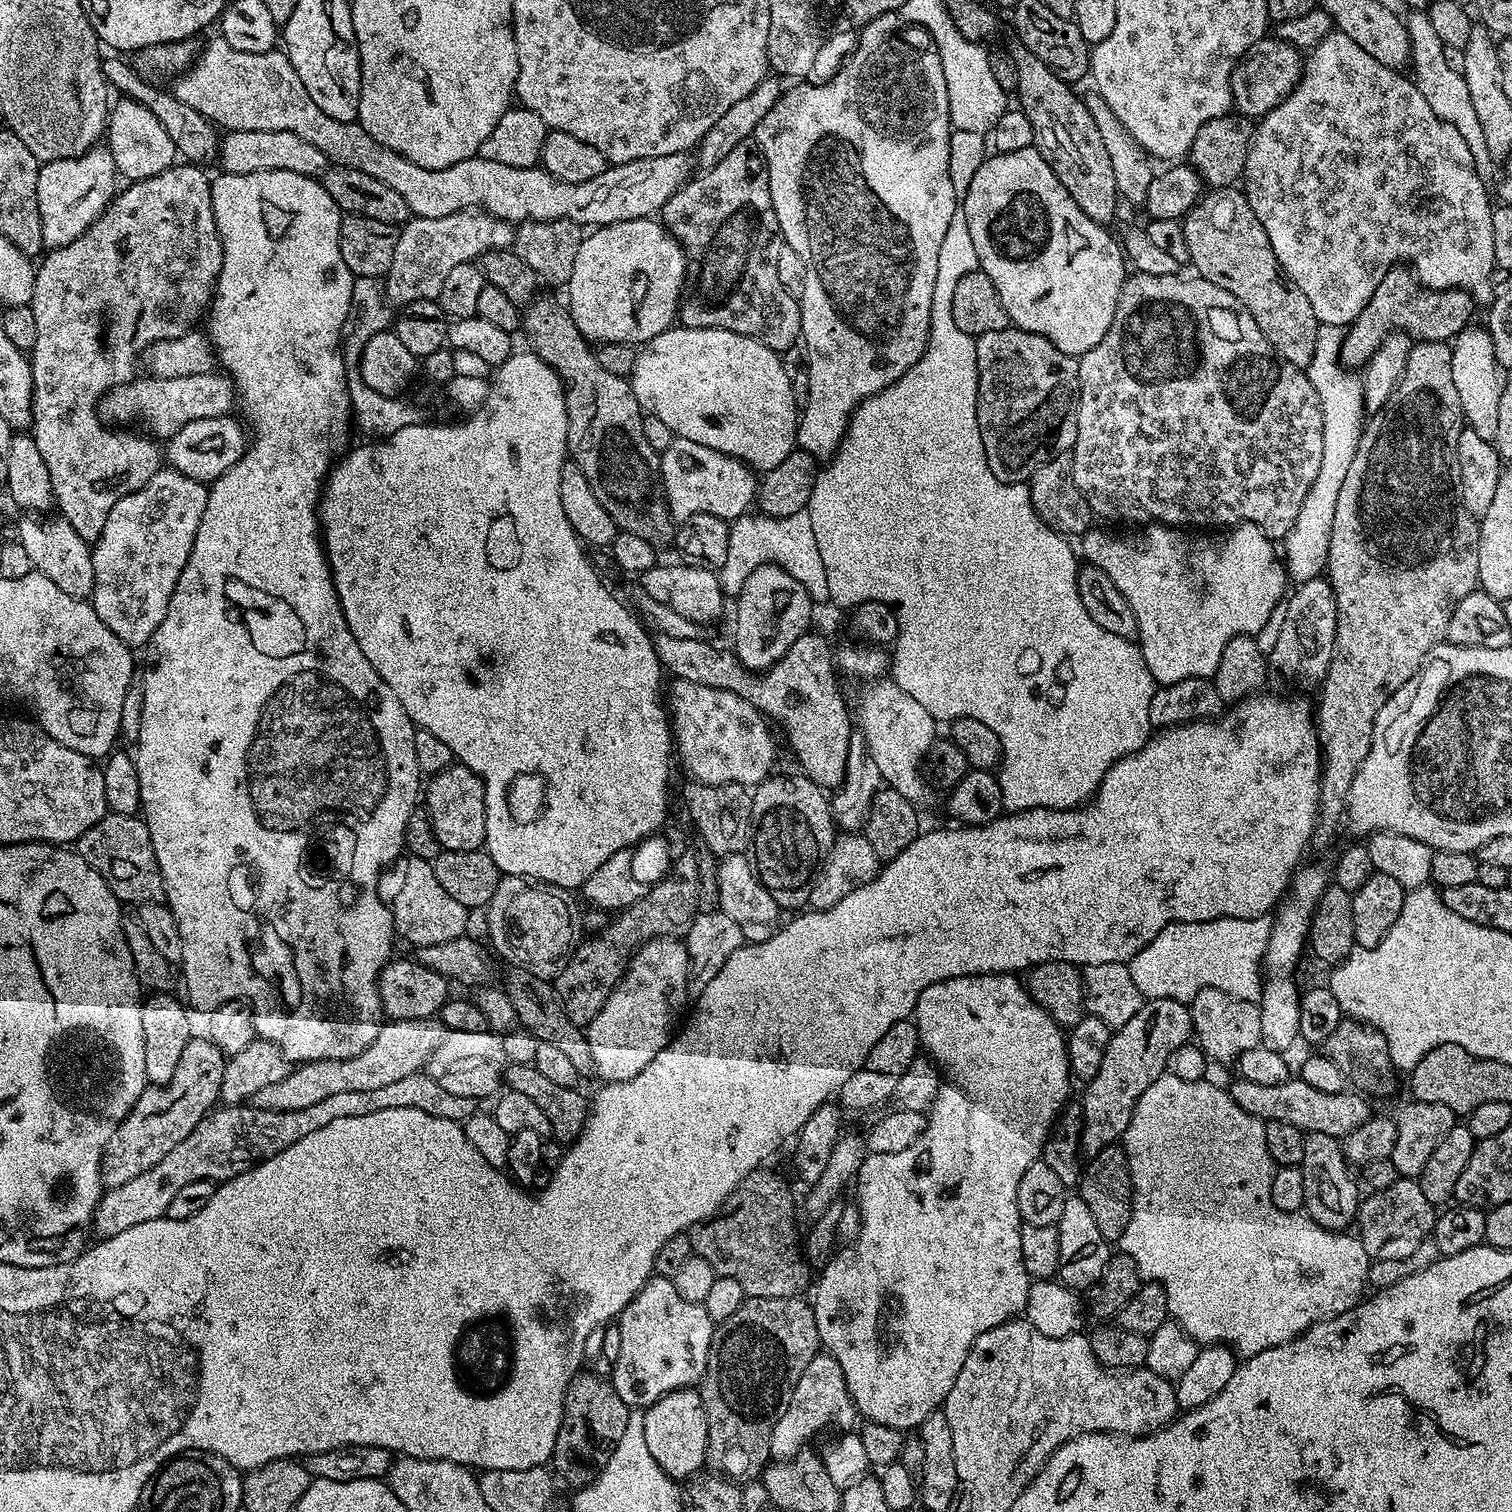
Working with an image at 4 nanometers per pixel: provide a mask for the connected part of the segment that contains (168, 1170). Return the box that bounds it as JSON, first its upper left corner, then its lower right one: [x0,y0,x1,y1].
[91,1070,478,1238]

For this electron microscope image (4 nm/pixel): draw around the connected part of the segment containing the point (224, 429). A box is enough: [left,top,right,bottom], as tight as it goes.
[162,415,249,482]

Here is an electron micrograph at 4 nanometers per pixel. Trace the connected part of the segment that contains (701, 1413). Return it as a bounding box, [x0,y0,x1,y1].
[643,1386,708,1482]

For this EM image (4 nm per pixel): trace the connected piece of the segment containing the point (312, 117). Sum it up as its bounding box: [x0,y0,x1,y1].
[170,38,693,226]

